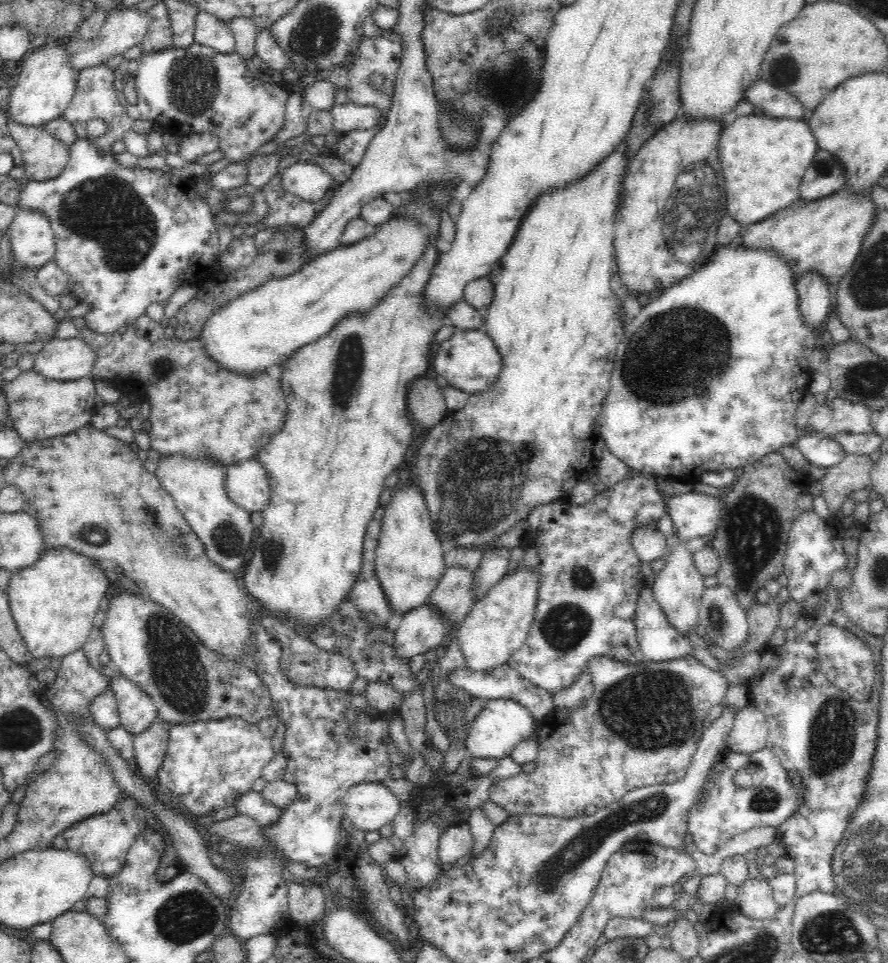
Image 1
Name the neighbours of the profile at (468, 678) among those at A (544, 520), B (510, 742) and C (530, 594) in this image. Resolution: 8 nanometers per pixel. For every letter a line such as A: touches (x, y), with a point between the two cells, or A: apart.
A: touches (529, 680)
B: touches (517, 703)
C: touches (483, 670)

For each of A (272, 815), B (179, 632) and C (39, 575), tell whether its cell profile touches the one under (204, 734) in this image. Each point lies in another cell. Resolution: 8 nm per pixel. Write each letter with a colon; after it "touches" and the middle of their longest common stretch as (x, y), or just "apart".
A: touches (239, 795)
B: touches (215, 719)
C: apart

